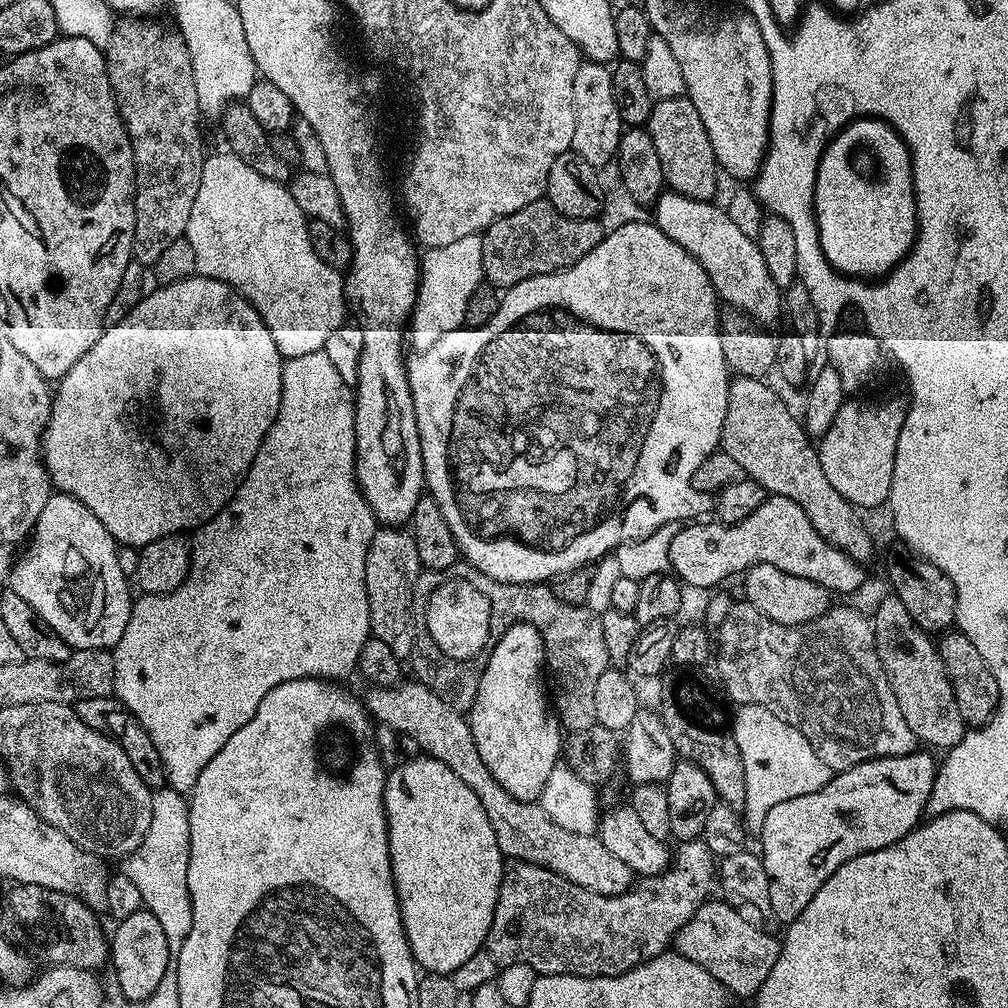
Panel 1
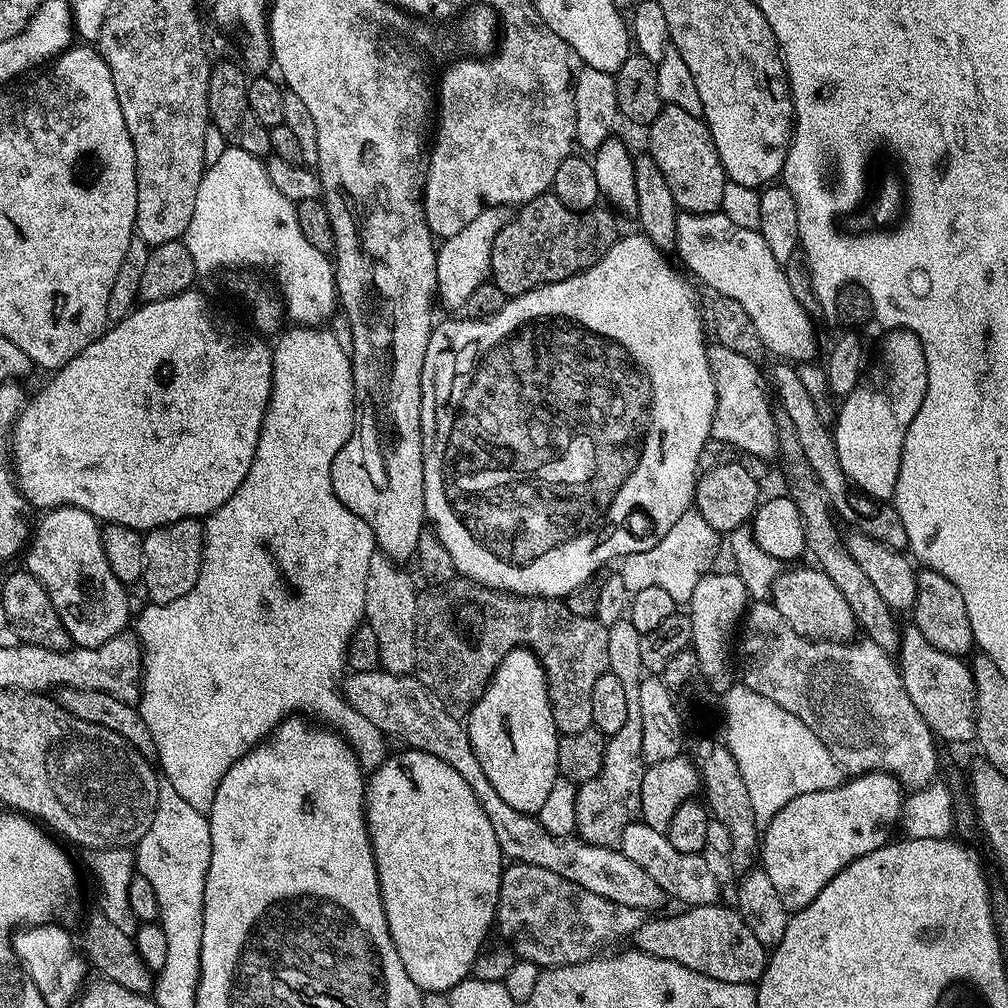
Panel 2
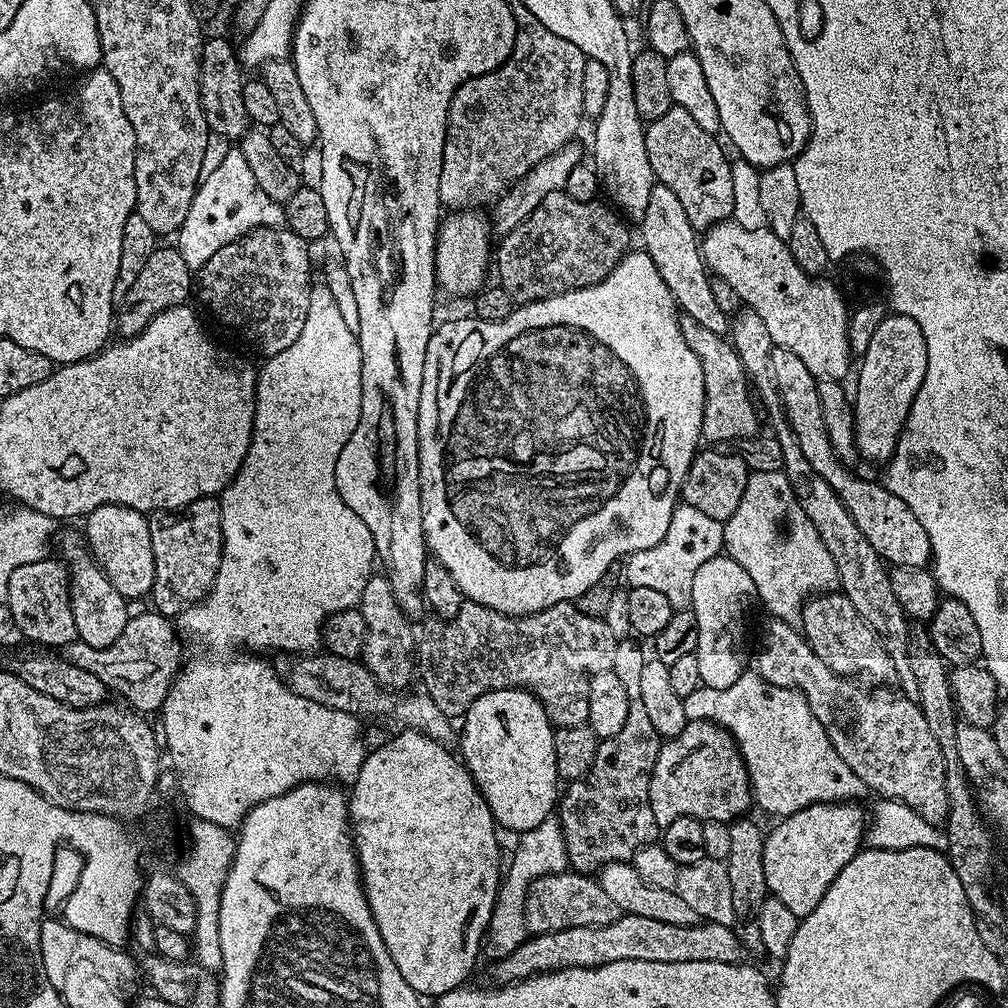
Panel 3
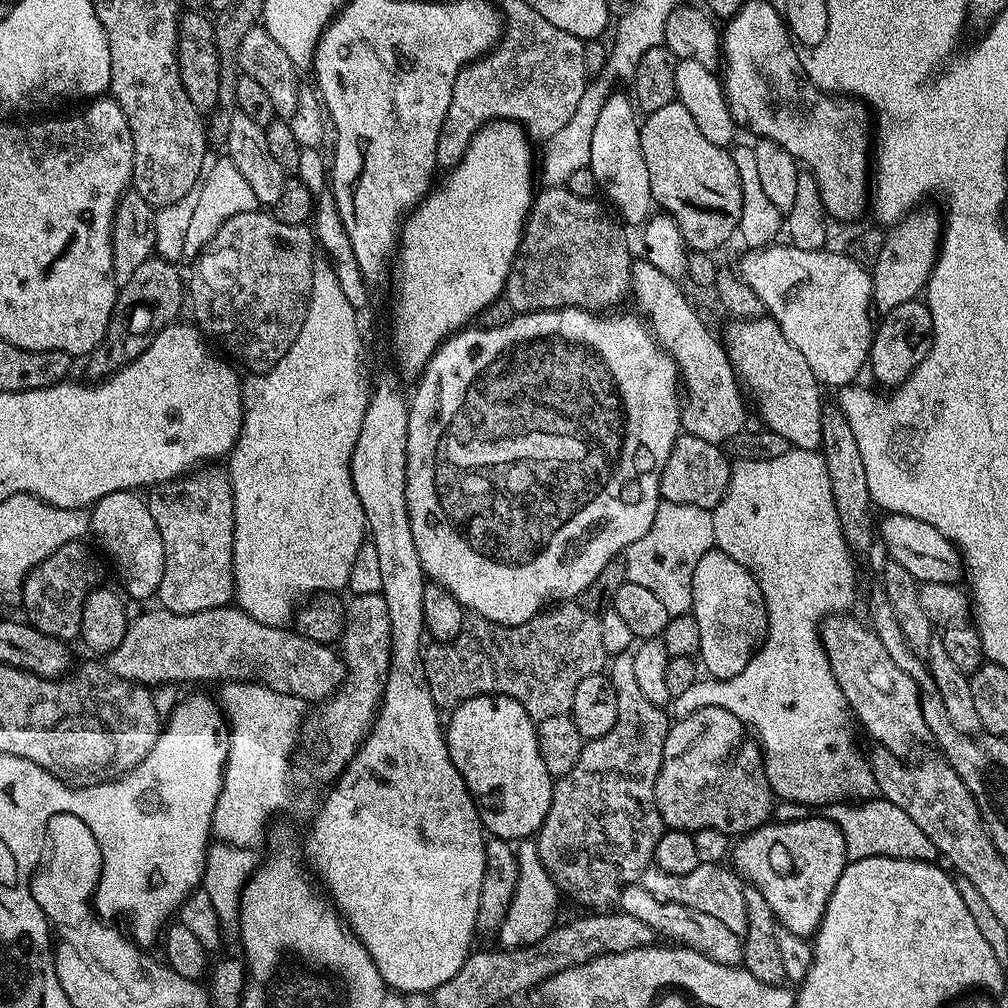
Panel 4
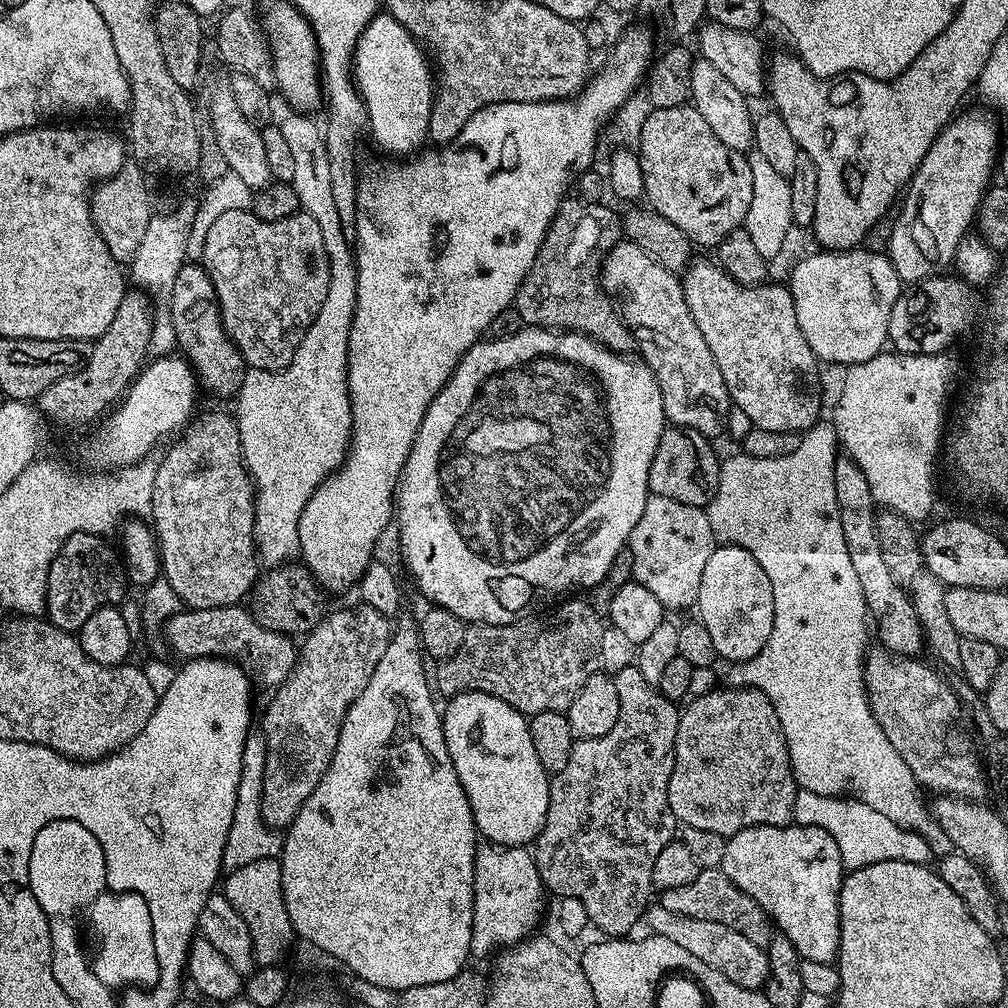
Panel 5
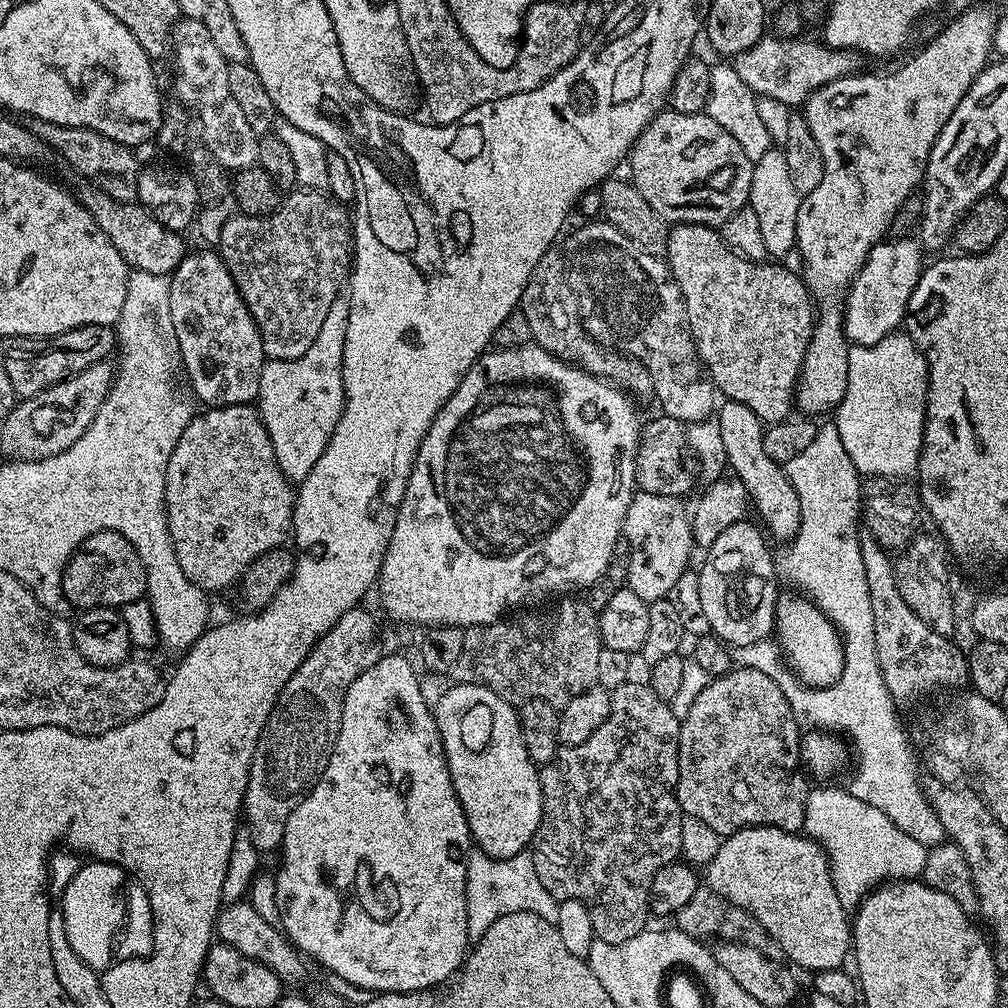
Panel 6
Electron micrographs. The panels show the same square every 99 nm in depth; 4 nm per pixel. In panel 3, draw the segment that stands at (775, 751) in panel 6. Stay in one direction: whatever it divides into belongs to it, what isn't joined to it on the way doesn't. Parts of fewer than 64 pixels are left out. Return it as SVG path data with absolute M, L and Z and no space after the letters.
M689 720L682 734L665 739L660 745L658 762L654 762L654 770L648 787L650 810L654 810L654 822L663 830L674 822L674 818L694 818L701 822L713 820L729 825L741 819L749 807L753 807L752 783L748 777L748 767L740 753L740 745L732 737L732 733L712 723L711 720Z

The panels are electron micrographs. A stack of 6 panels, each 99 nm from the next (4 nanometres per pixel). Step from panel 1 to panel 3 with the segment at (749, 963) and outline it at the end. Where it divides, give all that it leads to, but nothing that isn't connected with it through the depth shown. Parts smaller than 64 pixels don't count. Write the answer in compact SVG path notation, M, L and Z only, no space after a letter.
M622 914L606 926L574 926L570 930L529 935L514 954L491 965L497 985L528 980L541 972L557 972L563 968L597 968L610 962L724 962L738 964L745 959L744 946L732 928L721 924L697 922L690 926L674 926L674 922L658 922Z

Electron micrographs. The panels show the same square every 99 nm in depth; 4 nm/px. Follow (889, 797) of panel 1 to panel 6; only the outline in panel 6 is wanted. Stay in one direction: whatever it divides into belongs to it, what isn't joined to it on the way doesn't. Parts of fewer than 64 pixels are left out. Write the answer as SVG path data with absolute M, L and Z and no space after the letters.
M743 828L735 832L733 836L726 836L721 839L718 854L714 854L712 861L706 865L706 872L708 872L708 880L706 876L707 887L711 888L712 891L719 894L722 898L734 902L734 906L742 906L742 910L746 910L746 914L754 917L764 927L766 934L770 934L770 938L774 938L778 942L781 953L785 957L789 956L793 960L791 963L797 969L805 968L808 974L815 974L822 970L834 970L835 968L845 967L846 962L844 962L844 959L847 956L849 959L850 949L852 947L850 916L849 913L845 912L842 902L838 902L838 893L834 891L834 882L830 874L830 866L828 865L828 855L816 841L809 840L807 835L778 830L777 828Z

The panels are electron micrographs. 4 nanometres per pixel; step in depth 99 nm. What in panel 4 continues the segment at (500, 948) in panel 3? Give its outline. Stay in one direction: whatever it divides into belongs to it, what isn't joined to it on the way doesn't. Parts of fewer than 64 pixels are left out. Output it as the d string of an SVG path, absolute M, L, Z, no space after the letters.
M531 839L521 840L515 851L518 882L514 890L514 898L510 902L510 910L506 910L506 918L498 933L500 948L534 946L534 942L542 942L542 938L549 936L558 924L556 911L560 908L562 892L552 880L546 866L542 864L542 858L535 843Z

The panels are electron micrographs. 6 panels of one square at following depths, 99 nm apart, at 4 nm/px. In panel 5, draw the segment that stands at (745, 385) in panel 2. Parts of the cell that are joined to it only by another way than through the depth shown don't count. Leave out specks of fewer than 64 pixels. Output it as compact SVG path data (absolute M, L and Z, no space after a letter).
M621 242L607 249L603 257L601 283L609 297L614 298L620 319L635 335L639 355L654 374L662 394L662 406L667 423L683 428L689 433L697 432L709 438L716 438L719 432L723 433L730 409L726 381L722 378L722 370L718 370L718 362L714 362L714 354L710 354L710 346L706 346L706 338L702 338L702 330L698 330L698 322L694 322L690 314L690 306L686 306L681 277L666 270L666 266L654 262L636 244Z

